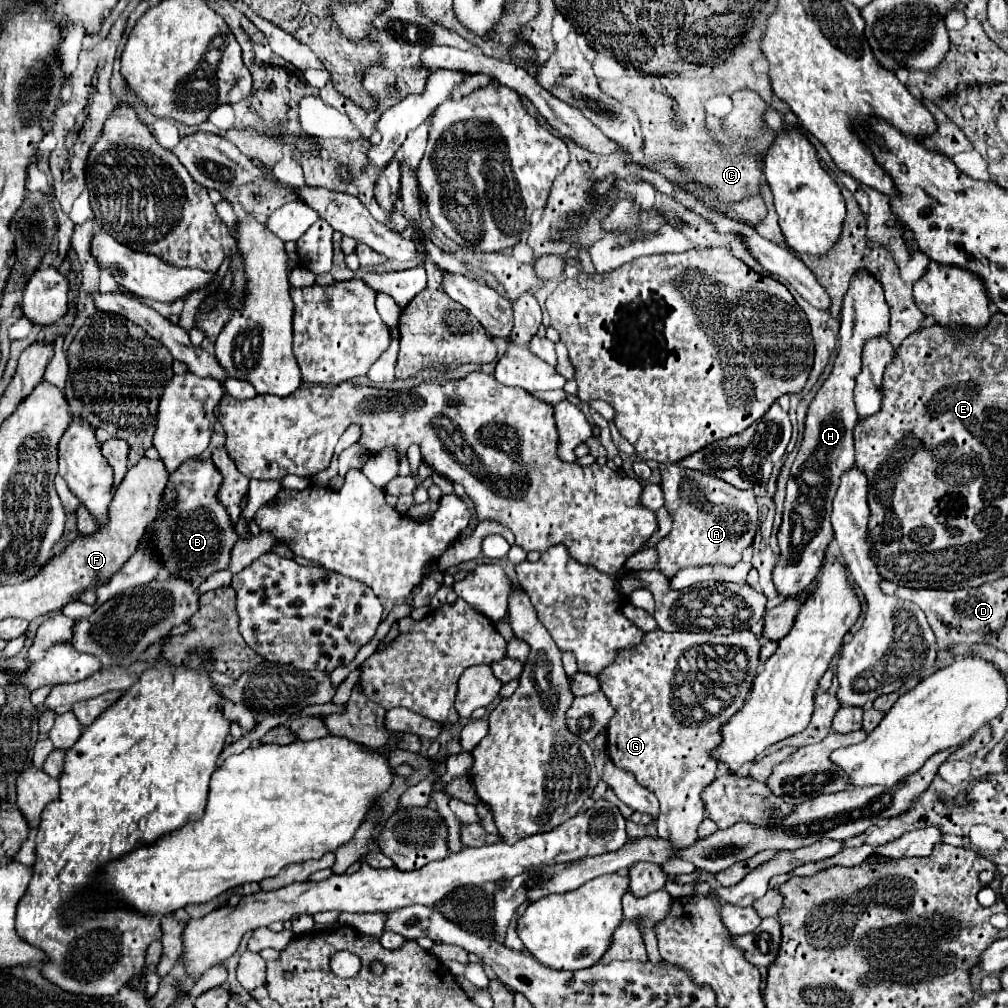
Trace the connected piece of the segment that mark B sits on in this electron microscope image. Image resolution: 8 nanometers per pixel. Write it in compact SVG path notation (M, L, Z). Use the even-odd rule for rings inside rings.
M192 459L184 463L176 473L172 473L168 487L164 491L162 503L176 499L176 507L168 513L158 513L152 527L156 529L154 543L162 555L164 565L172 575L194 579L208 577L224 567L230 561L230 549L236 543L238 535L230 525L230 517L224 507L216 499L216 491L220 487L220 473L212 461Z

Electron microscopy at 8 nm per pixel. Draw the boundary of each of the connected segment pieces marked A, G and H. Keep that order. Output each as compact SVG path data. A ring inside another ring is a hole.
M676 463L660 465L664 505L672 517L672 531L656 545L656 569L668 579L684 567L726 565L732 567L742 559L742 553L752 545L758 531L758 507L754 493L734 489L718 477L700 471L682 469Z
M654 629L644 635L640 645L616 653L616 661L612 661L612 665L608 665L608 669L604 669L598 677L602 693L608 697L616 711L606 729L606 753L616 767L632 771L638 783L658 797L658 835L674 841L680 847L694 843L698 837L696 829L706 813L700 793L716 779L718 771L710 751L720 743L720 725L724 725L736 711L740 711L748 697L752 679L756 677L758 651L760 639L750 631L734 631L732 635L722 637L712 633L664 633ZM698 675L728 675L728 707L722 705L718 713L712 713L710 707L706 707L708 699L712 699L714 705L718 701L712 697L712 685L700 681Z
M858 273L850 281L850 289L844 297L842 321L838 333L838 357L834 361L834 369L830 377L822 383L820 391L816 393L816 397L808 407L802 445L792 463L788 479L784 517L778 531L780 559L772 571L774 587L782 599L798 597L800 593L808 591L812 579L816 577L822 565L824 551L834 537L832 525L828 521L832 511L832 499L836 495L840 475L854 465L852 429L858 421L852 399L854 381L856 375L860 373L860 357L864 351L864 341L868 341L868 337L880 337L880 333L886 333L888 319L890 313L880 283L868 273Z

